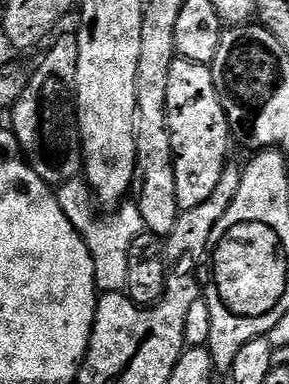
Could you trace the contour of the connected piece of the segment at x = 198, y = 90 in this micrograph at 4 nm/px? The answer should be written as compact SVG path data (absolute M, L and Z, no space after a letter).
M177 59L169 67L167 129L171 133L171 150L175 156L177 203L183 211L201 207L201 203L213 195L213 187L217 187L223 166L229 161L227 136L231 129L227 126L228 106L225 101L223 106L219 93L220 86L208 66Z

